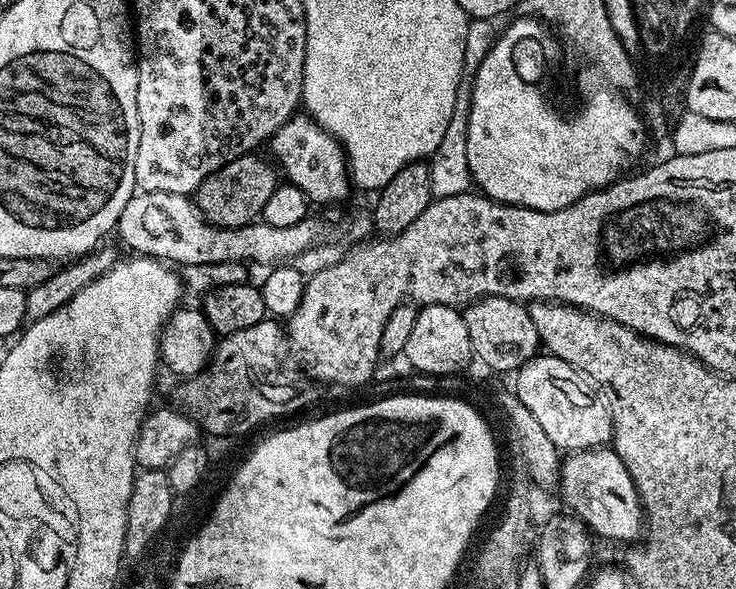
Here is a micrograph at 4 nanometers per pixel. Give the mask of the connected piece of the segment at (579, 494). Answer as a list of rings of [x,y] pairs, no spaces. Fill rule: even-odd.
[[[601,446],[565,455],[560,466],[558,492],[564,495],[565,502],[573,508],[569,509],[597,537],[632,540],[628,542],[641,539],[646,521],[640,506],[640,496],[615,448]]]

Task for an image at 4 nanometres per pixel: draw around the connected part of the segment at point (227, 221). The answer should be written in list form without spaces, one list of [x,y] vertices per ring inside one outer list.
[[[260,154],[234,158],[200,183],[194,199],[197,210],[208,223],[217,224],[219,228],[240,228],[244,224],[253,223],[263,213],[266,202],[270,202],[270,194],[274,194],[278,187],[278,172],[267,159],[264,161],[256,155]]]

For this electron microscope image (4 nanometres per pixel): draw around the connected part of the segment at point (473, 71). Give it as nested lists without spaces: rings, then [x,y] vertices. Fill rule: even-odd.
[[[473,17],[467,26],[466,47],[463,54],[462,76],[459,79],[457,93],[455,95],[454,111],[450,123],[442,136],[442,141],[435,148],[428,160],[428,173],[430,174],[431,192],[435,199],[452,197],[454,194],[464,193],[471,189],[471,176],[469,174],[469,162],[466,157],[467,127],[469,125],[470,102],[473,101],[473,82],[477,76],[478,66],[483,58],[492,49],[498,35],[495,23],[488,19]]]

